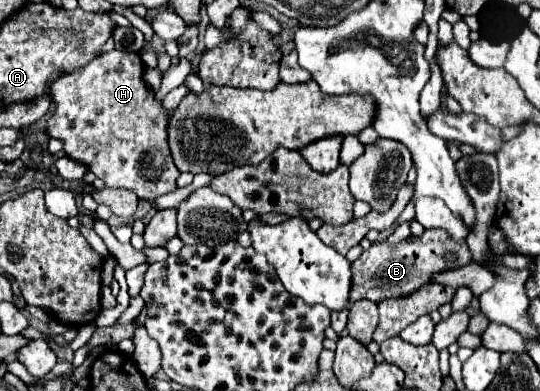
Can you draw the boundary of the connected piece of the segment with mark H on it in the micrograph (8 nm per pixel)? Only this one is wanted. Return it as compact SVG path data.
M110 51L96 57L86 67L58 77L52 85L52 99L56 103L56 111L48 121L48 133L52 137L62 139L64 153L88 165L92 173L100 177L108 187L130 189L140 199L154 201L156 197L176 189L176 179L180 171L170 157L170 149L166 141L166 125L170 111L164 111L162 103L154 99L154 95L146 89L142 73L144 73L144 63L138 53Z

